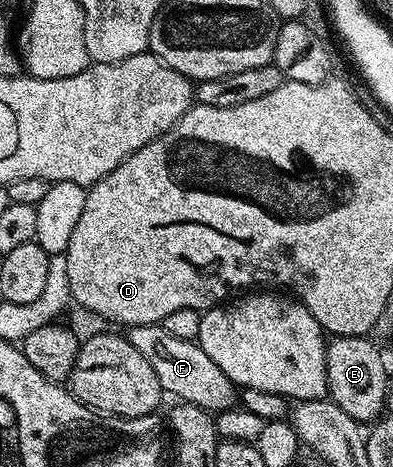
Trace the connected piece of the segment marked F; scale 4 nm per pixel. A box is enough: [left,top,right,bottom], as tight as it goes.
[126,323,237,413]

